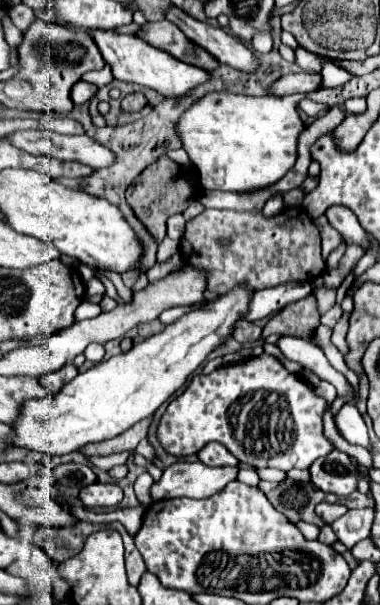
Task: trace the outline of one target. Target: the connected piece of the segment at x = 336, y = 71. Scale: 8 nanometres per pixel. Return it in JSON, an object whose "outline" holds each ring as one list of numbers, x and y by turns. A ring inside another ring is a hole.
{"outline":[[323,56,323,64,329,66,329,68,325,68,325,70,321,72,321,74,323,74,321,89,337,88,337,86,349,82,351,78,355,78,351,72,343,70,343,68,337,64,337,60,333,60,333,58,329,58,329,56]]}

